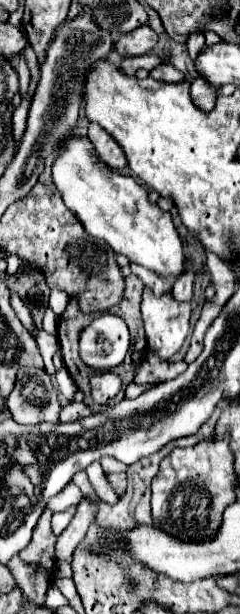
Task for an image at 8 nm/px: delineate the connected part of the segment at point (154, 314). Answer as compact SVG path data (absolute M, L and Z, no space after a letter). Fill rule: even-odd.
M150 289L142 295L142 319L146 327L148 347L154 355L168 361L174 353L180 351L190 321L192 307L190 303L178 303L172 299L172 293L154 297Z

